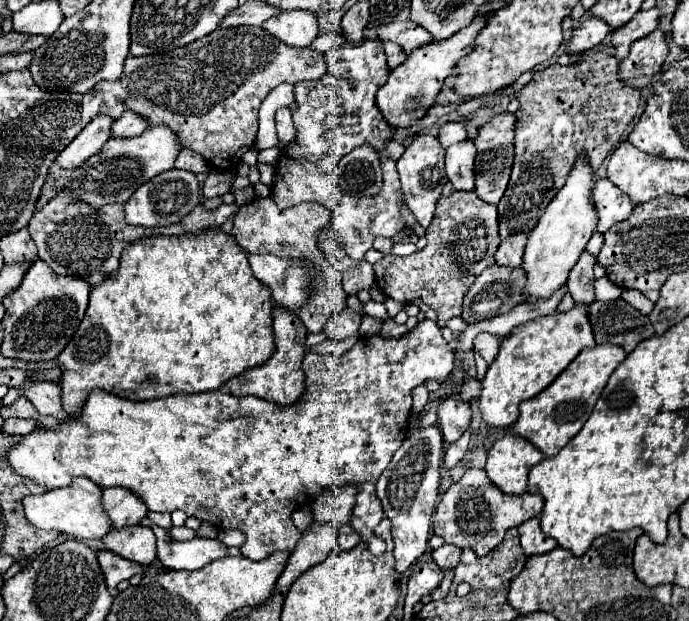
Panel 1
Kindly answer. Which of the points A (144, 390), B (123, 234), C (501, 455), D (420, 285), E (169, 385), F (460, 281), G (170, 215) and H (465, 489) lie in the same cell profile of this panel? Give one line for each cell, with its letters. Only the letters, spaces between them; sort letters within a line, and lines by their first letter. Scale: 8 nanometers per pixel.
A E
B
C
D F
G
H

